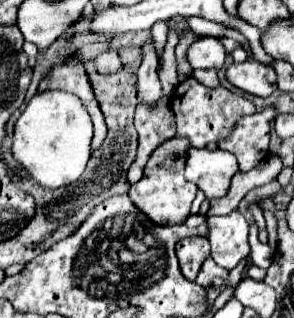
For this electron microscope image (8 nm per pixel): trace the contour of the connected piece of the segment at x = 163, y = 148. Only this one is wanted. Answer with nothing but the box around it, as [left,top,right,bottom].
[128,136,198,226]

